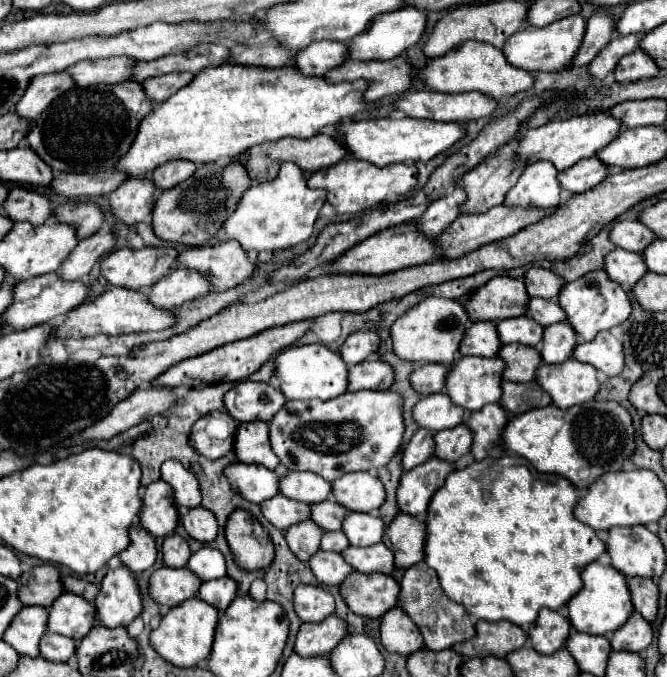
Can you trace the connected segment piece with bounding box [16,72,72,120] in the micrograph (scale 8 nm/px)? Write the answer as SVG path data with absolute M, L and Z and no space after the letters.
M68 72L36 76L36 80L32 80L22 100L16 104L16 112L20 116L34 120L56 96L60 96L70 88L72 88L72 76L68 76Z

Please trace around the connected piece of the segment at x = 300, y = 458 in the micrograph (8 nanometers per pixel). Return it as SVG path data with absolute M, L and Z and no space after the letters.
M358 390L326 402L290 400L268 424L270 446L288 470L308 470L332 482L346 472L376 470L390 462L404 434L402 398L390 390Z

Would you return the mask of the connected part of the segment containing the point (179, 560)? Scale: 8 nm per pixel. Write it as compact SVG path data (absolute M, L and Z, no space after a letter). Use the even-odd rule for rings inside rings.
M170 534L164 538L162 544L162 556L164 556L164 564L172 566L172 568L182 568L186 566L188 558L190 558L190 548L186 544L186 540L178 534Z

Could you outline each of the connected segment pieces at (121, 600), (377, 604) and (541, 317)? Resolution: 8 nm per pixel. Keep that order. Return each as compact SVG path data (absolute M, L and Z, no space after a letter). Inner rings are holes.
M124 566L110 570L100 584L94 606L100 626L128 626L142 612L142 600L132 572L128 574Z
M352 572L346 576L346 580L340 584L342 600L348 604L348 608L362 616L362 618L380 618L384 612L396 606L398 598L398 584L390 574L360 574Z
M530 298L526 316L536 320L540 326L548 326L548 324L556 324L556 322L566 320L560 304L554 300L544 300L544 298Z

